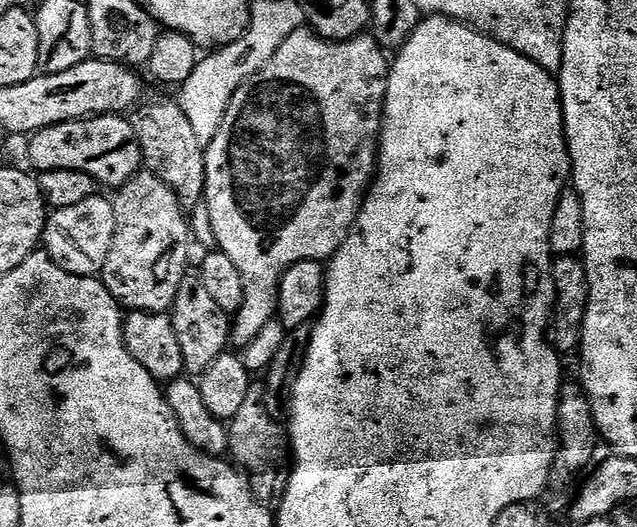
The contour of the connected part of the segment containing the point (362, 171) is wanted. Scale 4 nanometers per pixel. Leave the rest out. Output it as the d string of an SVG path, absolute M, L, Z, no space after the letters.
M307 27L299 28L294 34L290 34L290 38L286 38L282 42L282 46L278 46L278 50L270 62L266 62L266 66L262 66L262 70L255 72L250 79L244 80L242 86L238 86L238 90L234 94L234 98L230 98L226 114L222 118L222 122L218 126L218 130L214 134L214 138L207 141L204 149L204 198L202 201L203 211L210 214L210 226L212 233L216 239L216 248L226 254L226 258L230 258L230 262L234 262L234 266L238 266L238 274L242 276L242 302L241 306L230 320L230 344L233 349L243 350L258 336L262 326L266 326L276 316L276 294L282 274L290 266L294 266L294 262L302 262L303 260L319 260L321 262L327 261L332 255L339 250L342 242L346 239L349 232L352 230L352 225L356 222L356 215L360 213L360 206L364 203L365 195L370 187L370 181L373 179L376 170L376 161L378 159L378 145L380 142L380 130L384 123L384 99L386 98L386 90L388 89L388 73L390 71L390 60L385 49L381 48L378 41L370 34L361 34L350 38L349 40L323 40L317 36L315 32L309 30Z

